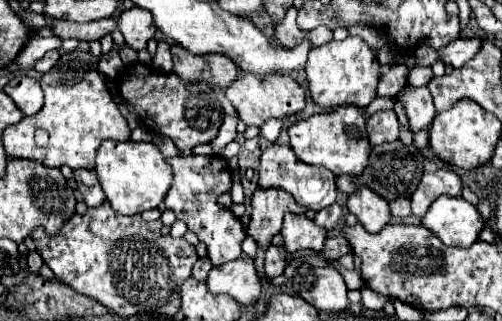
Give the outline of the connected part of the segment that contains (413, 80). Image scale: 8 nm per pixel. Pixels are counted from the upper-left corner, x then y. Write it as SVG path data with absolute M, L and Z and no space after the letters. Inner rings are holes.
M413 67L413 71L409 71L407 75L407 87L425 87L433 77L431 67Z

